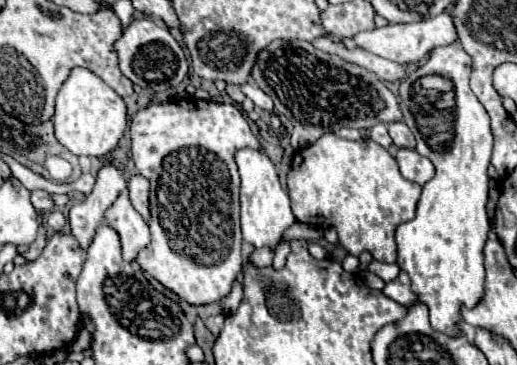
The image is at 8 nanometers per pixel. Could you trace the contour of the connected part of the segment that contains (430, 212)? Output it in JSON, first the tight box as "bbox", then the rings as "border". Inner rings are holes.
{"bbox":[396,42,492,336],"border":[[[458,42],[434,48],[428,62],[402,80],[398,96],[402,120],[416,136],[416,152],[436,166],[436,176],[422,186],[414,220],[398,224],[396,228],[398,266],[408,272],[412,290],[418,300],[428,306],[430,324],[450,336],[460,332],[460,306],[472,308],[482,298],[482,250],[490,230],[486,214],[490,178],[486,170],[492,154],[492,132],[488,112],[484,112],[484,106],[470,90],[470,68],[472,60]],[[424,74],[448,76],[454,82],[458,106],[450,110],[414,106],[410,86]]]}

